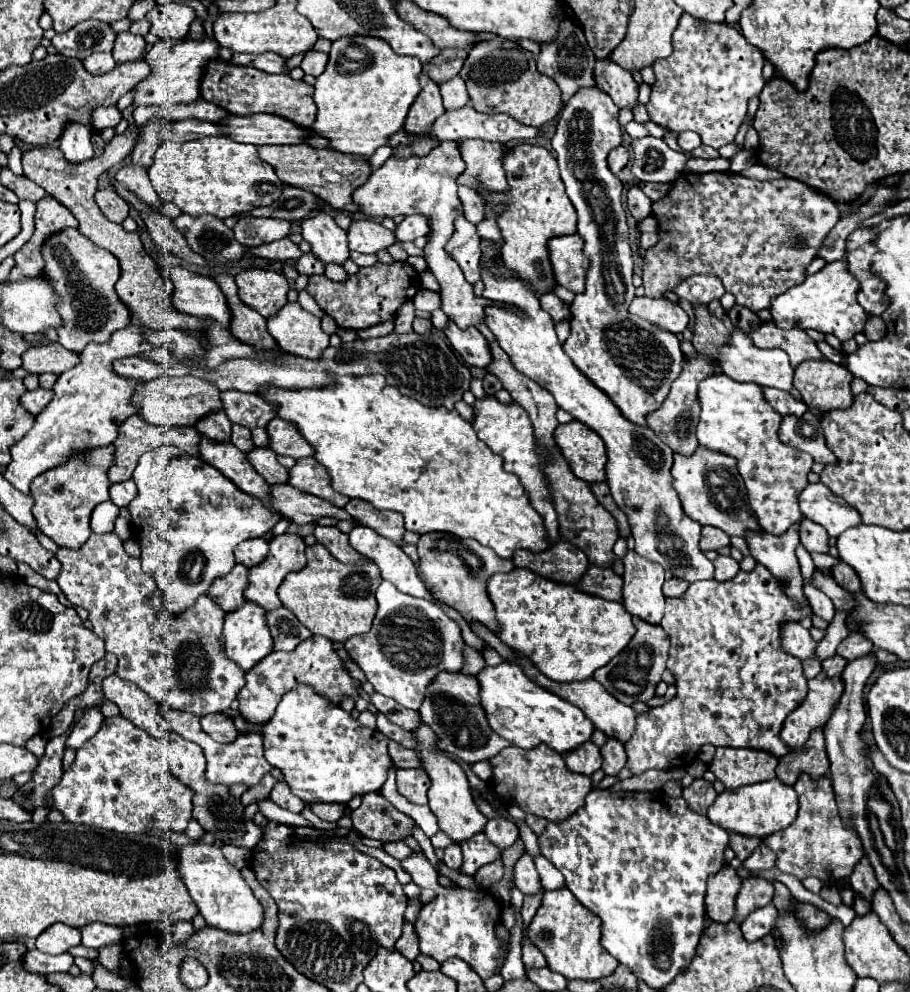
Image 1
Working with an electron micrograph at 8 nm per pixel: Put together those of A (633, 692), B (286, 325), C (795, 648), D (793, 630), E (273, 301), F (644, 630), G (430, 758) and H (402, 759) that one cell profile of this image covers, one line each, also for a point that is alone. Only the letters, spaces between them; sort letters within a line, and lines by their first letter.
A F
B
C D
E
G
H

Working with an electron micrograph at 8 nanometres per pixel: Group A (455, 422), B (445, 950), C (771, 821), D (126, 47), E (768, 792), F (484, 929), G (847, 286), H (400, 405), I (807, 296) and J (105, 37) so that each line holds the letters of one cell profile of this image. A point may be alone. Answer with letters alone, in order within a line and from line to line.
A H
B F
C E
D
G I
J

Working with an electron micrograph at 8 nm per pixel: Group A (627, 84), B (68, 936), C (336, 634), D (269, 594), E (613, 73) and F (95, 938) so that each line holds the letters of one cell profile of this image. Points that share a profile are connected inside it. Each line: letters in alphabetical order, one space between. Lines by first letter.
A E
B
C
D
F

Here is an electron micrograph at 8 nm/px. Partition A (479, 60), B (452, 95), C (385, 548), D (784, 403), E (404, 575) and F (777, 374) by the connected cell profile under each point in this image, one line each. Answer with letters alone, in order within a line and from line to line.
A
B
C E
D
F

